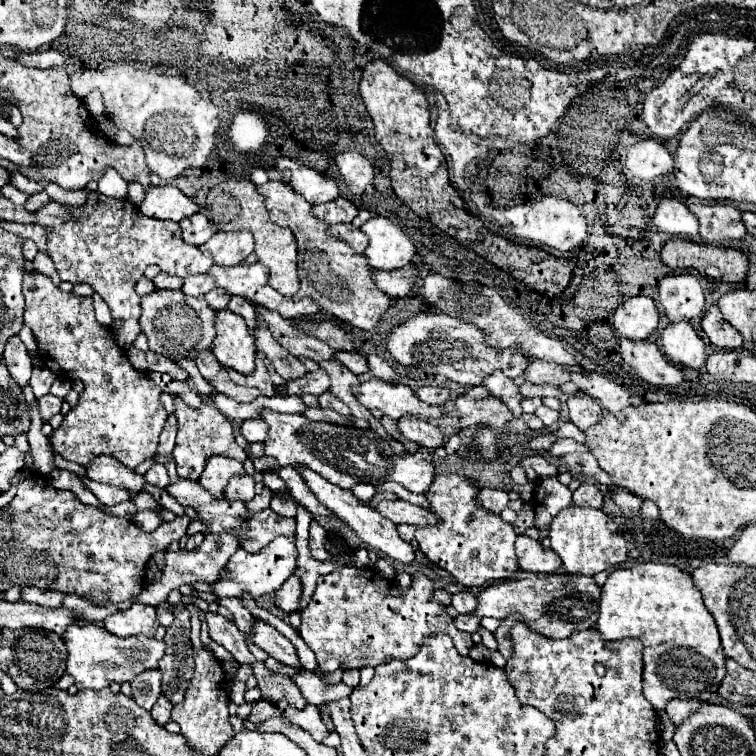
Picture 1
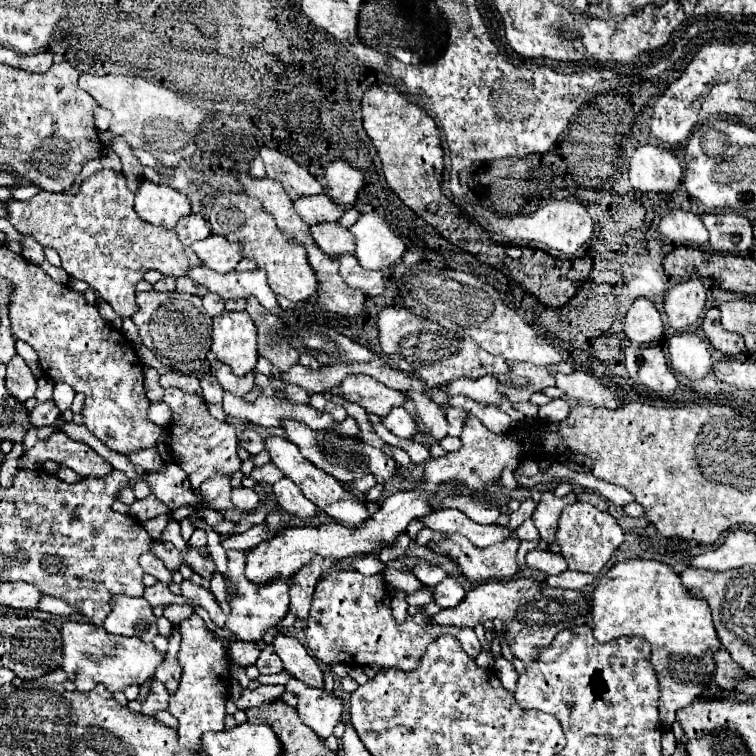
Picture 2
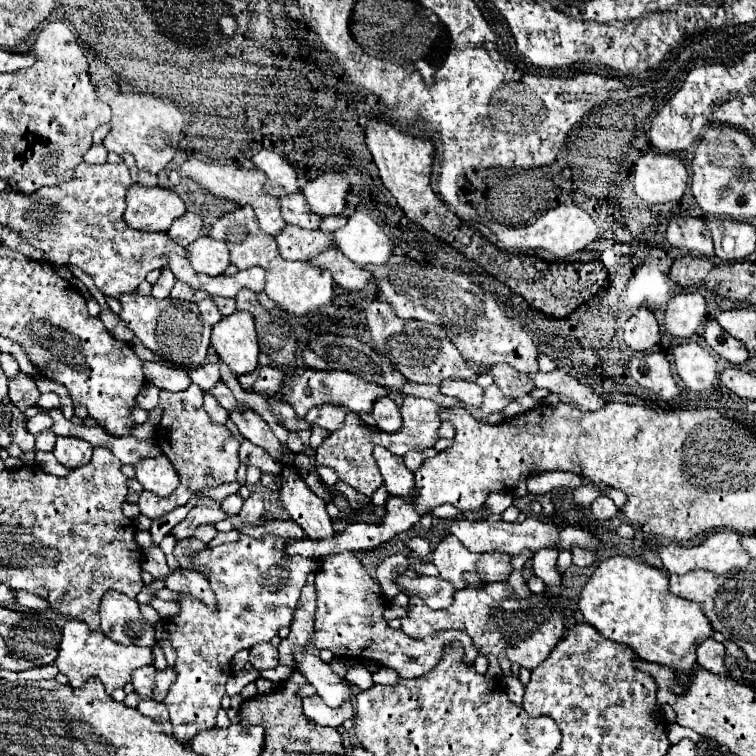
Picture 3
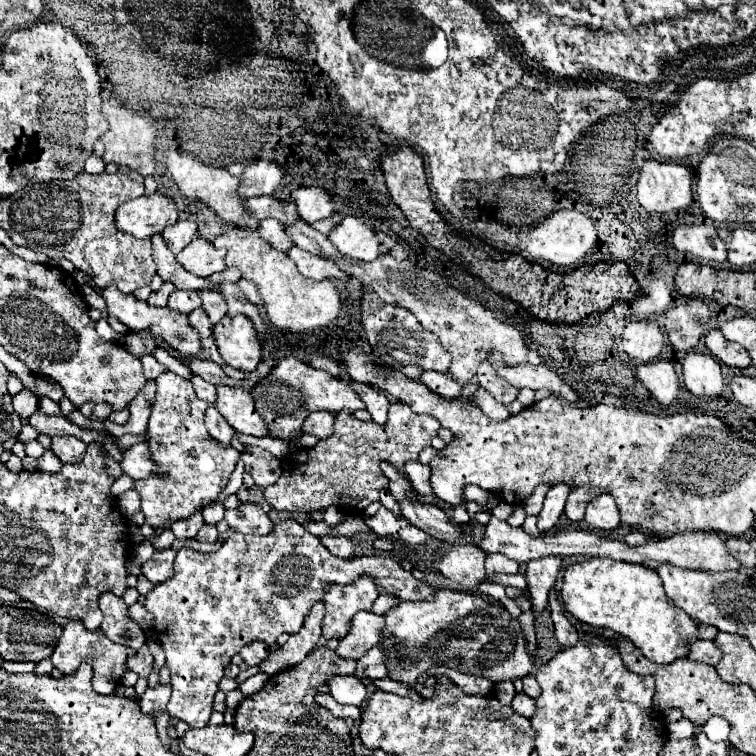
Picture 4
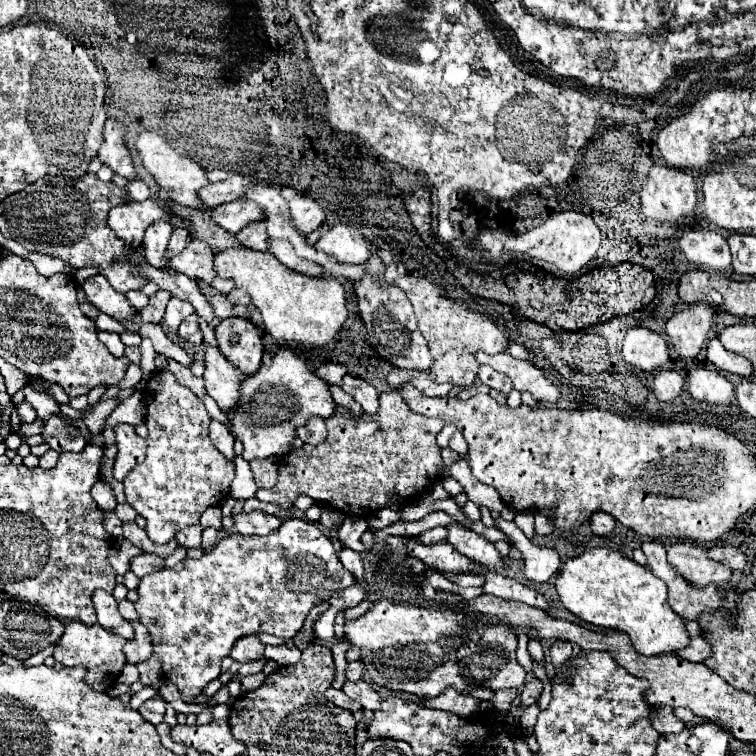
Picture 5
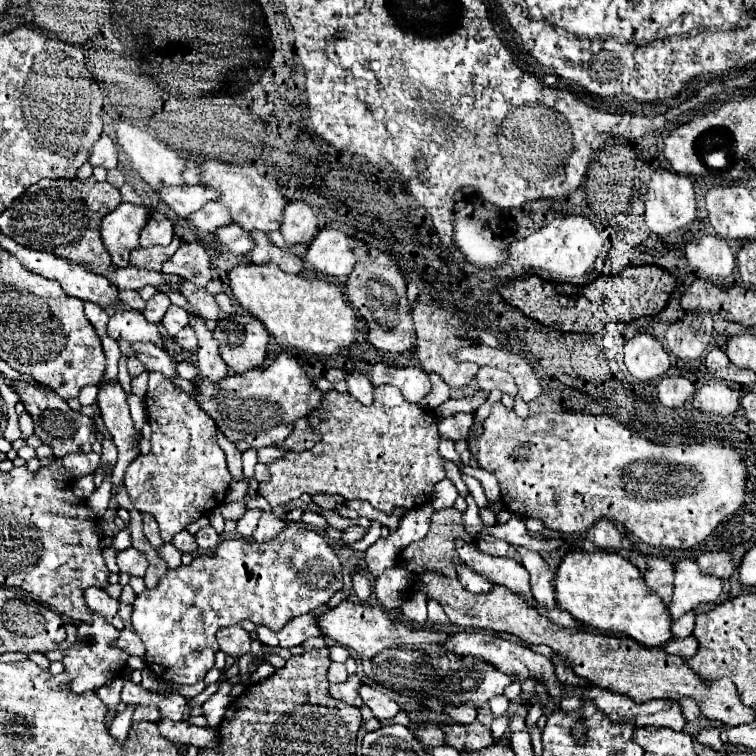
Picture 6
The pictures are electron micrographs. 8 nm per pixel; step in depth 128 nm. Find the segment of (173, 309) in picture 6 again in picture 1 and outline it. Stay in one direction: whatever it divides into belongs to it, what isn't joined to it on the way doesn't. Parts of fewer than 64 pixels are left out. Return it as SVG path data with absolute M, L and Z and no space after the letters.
M200 274L200 276L188 276L186 280L184 280L184 292L188 294L188 296L204 296L206 292L210 292L214 288L214 284L212 284L212 276L208 276L208 274Z

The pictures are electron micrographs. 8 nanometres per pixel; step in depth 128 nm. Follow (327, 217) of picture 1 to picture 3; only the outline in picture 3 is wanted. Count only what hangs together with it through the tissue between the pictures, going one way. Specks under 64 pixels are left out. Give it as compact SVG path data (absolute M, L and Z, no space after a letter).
M302 192L280 198L280 204L282 204L282 216L288 224L294 224L300 228L310 228L310 230L320 228L322 216L316 216L312 210L306 208Z

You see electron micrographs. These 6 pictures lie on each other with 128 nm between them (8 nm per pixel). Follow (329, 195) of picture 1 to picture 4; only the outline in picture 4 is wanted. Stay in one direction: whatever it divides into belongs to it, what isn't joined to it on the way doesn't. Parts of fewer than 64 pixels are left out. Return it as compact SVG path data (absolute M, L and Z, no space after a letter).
M256 160L254 164L246 166L244 180L238 188L238 194L242 198L274 194L278 188L282 188L282 178L284 172L278 164L270 160Z

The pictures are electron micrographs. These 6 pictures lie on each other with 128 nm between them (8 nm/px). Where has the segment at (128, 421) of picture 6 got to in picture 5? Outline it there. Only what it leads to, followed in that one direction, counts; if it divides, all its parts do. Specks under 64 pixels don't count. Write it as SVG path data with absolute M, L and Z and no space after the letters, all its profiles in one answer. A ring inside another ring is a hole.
M118 424L116 426L116 466L114 466L114 478L124 480L124 476L136 468L136 464L144 462L146 456L146 440L140 438L130 424ZM106 512L106 530L118 540L122 538L122 522L118 518L112 518L112 512Z

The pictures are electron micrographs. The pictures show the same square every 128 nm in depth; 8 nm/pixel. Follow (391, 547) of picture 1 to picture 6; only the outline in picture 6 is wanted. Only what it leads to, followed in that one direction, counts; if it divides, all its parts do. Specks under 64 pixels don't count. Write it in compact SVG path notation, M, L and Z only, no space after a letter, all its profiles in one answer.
M190 316L190 326L198 334L198 370L200 378L208 378L212 382L220 382L228 376L228 366L218 354L218 344L212 332L206 328L202 318Z

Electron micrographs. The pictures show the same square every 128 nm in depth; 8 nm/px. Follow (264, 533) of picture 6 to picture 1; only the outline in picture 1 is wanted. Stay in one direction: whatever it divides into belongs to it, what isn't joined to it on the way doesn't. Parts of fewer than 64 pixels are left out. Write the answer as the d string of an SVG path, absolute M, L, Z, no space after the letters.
M244 474L244 476L232 476L232 480L228 480L226 488L224 488L224 494L228 498L238 498L238 500L246 500L250 502L254 498L254 478Z

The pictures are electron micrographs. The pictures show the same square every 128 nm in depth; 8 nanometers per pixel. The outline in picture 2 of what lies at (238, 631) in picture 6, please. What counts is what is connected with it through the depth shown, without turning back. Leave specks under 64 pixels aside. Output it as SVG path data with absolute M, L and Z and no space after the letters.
M266 646L262 652L260 652L260 658L256 662L256 668L260 670L260 674L278 674L284 670L280 658L276 656L274 648L272 646Z

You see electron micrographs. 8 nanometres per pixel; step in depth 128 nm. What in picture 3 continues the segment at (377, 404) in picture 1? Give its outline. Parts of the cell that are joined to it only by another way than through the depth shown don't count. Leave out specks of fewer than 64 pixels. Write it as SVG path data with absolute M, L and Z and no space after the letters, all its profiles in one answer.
M304 370L302 376L290 374L282 388L282 400L286 400L300 418L306 416L306 412L318 404L336 404L346 406L348 410L360 414L360 412L372 412L372 404L380 400L380 396L388 396L388 390L380 384L366 382L356 374L350 372L324 372L324 370Z

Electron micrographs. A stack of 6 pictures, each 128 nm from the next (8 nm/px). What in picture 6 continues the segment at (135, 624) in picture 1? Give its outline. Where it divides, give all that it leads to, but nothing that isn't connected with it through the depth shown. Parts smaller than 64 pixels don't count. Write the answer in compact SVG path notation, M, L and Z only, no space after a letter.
M88 588L86 590L86 604L92 612L104 616L104 620L108 620L108 624L112 624L114 628L124 628L120 616L118 616L118 600L110 598L104 590L100 588Z

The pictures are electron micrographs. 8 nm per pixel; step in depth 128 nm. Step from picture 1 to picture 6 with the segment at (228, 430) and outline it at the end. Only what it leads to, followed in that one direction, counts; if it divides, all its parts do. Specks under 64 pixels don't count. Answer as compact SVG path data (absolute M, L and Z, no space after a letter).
M150 372L148 392L144 398L146 412L148 412L148 424L152 426L152 450L146 456L138 456L126 470L124 486L132 500L132 506L138 512L150 512L160 528L160 536L164 542L170 542L174 534L186 530L192 522L196 522L200 516L216 510L226 496L226 490L232 482L232 476L228 472L224 452L216 442L216 424L214 420L196 406L196 398L188 392L176 388L170 378L166 378L160 372Z

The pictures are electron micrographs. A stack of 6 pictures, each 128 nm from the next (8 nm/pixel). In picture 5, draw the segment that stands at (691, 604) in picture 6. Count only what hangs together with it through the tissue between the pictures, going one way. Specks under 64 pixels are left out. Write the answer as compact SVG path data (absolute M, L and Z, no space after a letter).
M678 540L666 546L668 562L696 588L704 588L710 582L726 582L732 576L732 568L714 562L708 556L708 548L698 542Z

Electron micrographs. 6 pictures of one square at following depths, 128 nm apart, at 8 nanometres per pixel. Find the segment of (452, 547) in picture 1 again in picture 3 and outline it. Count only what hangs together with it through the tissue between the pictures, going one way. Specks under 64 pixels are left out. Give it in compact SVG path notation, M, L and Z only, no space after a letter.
M486 552L476 562L476 572L484 582L506 582L512 574L510 556L504 556L504 552Z

